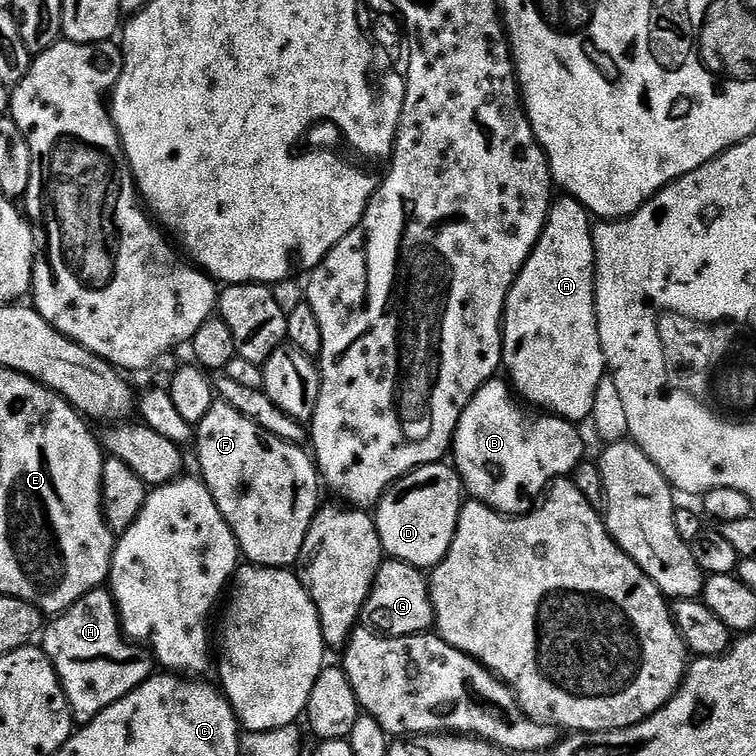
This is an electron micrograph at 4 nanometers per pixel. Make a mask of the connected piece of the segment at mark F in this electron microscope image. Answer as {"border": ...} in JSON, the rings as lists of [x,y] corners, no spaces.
{"border":[[[223,402],[213,403],[206,418],[195,425],[195,444],[196,456],[200,459],[199,475],[210,490],[218,510],[222,510],[222,518],[226,518],[243,559],[262,568],[291,569],[292,563],[295,560],[297,563],[304,555],[306,534],[322,504],[322,480],[313,457],[307,451],[304,453],[305,449],[301,445],[291,444],[288,440],[262,430],[250,422],[250,418],[238,414],[234,406]]]}

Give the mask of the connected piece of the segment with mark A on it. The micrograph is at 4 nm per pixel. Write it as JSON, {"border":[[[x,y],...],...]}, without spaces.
{"border":[[[563,199],[549,207],[542,234],[508,290],[502,325],[502,368],[508,371],[511,387],[524,395],[529,405],[537,404],[537,409],[581,422],[592,415],[595,392],[606,375],[606,365],[596,321],[594,224],[578,201]]]}

